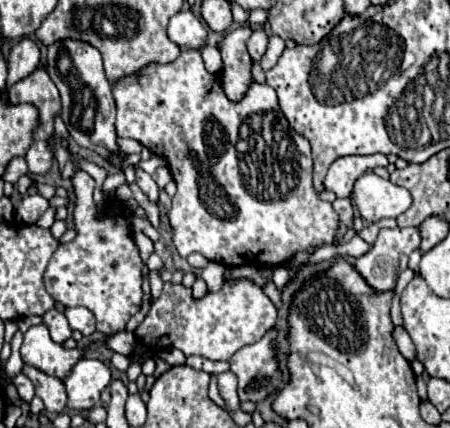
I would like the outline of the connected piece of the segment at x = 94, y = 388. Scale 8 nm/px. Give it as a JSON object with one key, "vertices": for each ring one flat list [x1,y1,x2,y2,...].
{"vertices":[[80,360,64,380,68,392,68,408,90,410,100,404,100,392,110,386,112,374,102,360]]}

